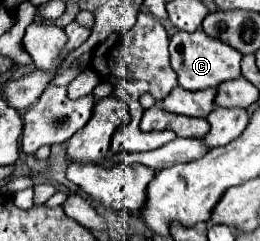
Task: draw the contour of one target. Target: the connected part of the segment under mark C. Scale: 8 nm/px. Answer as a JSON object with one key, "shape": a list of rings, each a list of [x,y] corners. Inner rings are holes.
{"shape":[[[201,28],[193,34],[177,32],[169,38],[169,52],[171,52],[171,68],[177,72],[177,82],[181,88],[197,92],[205,88],[215,88],[221,82],[235,80],[241,76],[241,54],[231,48],[229,44],[207,36]]]}

